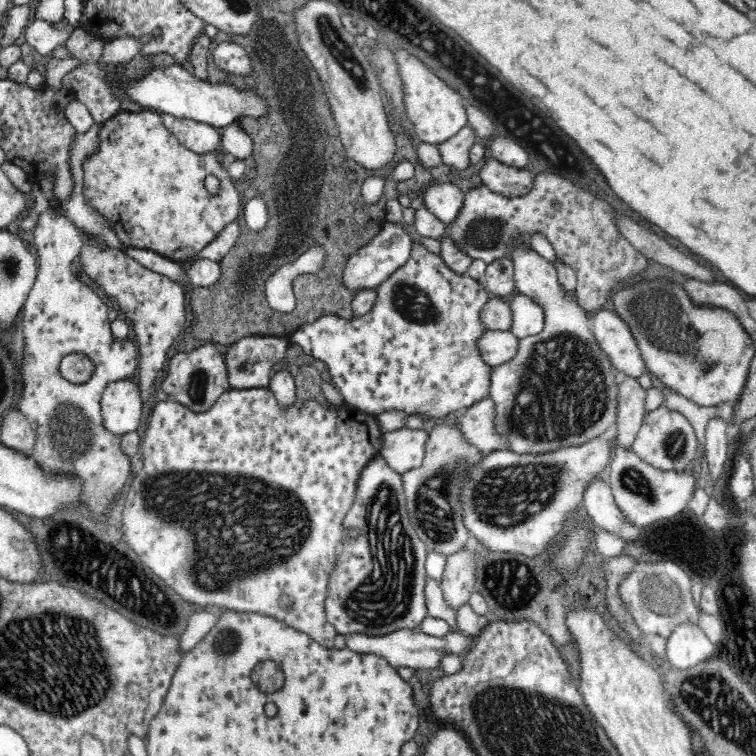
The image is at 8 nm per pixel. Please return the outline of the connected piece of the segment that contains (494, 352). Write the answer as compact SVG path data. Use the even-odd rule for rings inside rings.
M488 331L479 342L484 360L494 367L516 358L522 338L510 331Z

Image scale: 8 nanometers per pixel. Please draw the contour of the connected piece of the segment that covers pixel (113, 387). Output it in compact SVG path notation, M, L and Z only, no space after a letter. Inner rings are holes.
M134 379L121 380L107 386L100 404L102 429L114 437L136 432L142 414L142 401Z

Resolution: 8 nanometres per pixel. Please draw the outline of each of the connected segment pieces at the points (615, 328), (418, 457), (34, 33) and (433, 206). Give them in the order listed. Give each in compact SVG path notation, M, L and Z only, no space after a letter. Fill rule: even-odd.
M611 308L597 311L592 314L592 325L600 346L612 359L618 371L627 376L640 377L649 370L639 342L621 314Z
M404 428L385 433L383 436L383 449L381 450L380 456L384 457L396 472L408 472L409 470L422 466L428 439L429 434L423 429Z
M66 18L55 23L36 19L26 25L23 37L32 46L34 52L47 57L56 46L64 45L72 32L73 28L68 27Z
M452 183L428 186L424 190L426 208L446 226L458 220L464 208L465 193Z

